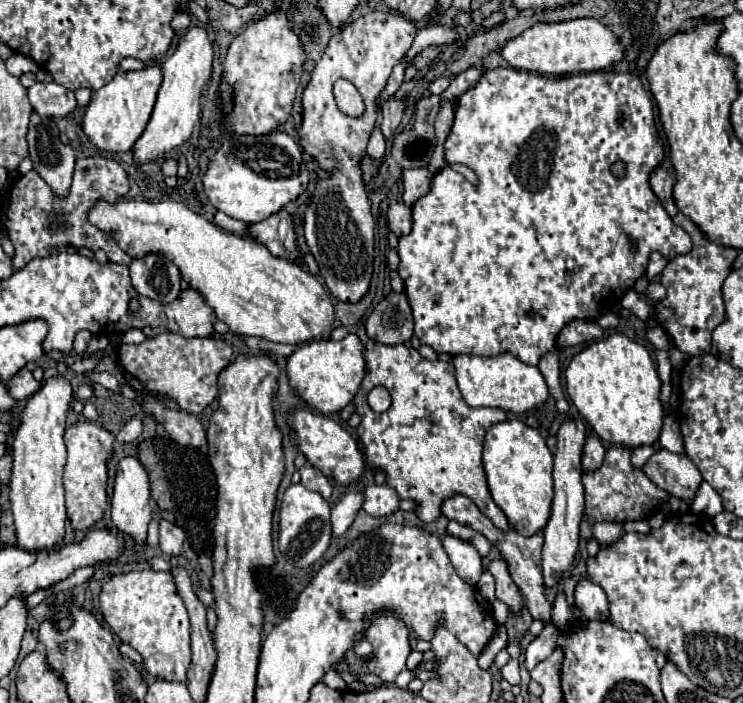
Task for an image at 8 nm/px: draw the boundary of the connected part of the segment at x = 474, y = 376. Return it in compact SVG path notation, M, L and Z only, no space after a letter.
M501 352L497 356L459 354L459 356L453 356L453 366L455 366L455 378L459 384L461 396L465 404L471 408L495 406L513 414L523 414L543 404L549 396L545 378L541 376L539 368L521 362L509 352Z

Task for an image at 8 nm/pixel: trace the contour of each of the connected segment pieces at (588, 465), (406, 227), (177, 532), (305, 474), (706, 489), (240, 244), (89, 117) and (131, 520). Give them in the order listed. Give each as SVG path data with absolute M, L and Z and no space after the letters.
M589 436L583 448L583 470L597 470L603 462L605 448L597 436Z
M401 202L391 204L389 210L387 210L387 222L389 222L389 230L391 230L397 238L409 234L409 232L411 232L411 224L413 224L411 208L407 208L407 206L401 204Z
M169 520L159 522L159 548L169 556L179 556L183 550L185 532Z
M305 464L305 466L299 470L299 474L301 474L301 484L303 484L305 488L309 488L309 490L313 490L313 492L319 492L325 500L331 498L331 484L329 484L329 480L327 480L319 470L315 470L315 468L311 468L309 464Z
M703 482L701 488L697 490L697 496L693 500L693 508L697 508L697 512L703 512L705 516L713 518L719 512L723 512L723 504L721 504L721 496L707 484Z
M97 200L97 202L93 204L93 208L89 210L89 218L87 218L87 220L89 220L89 224L97 226L101 232L105 232L107 236L111 236L111 238L119 244L119 248L121 248L125 254L129 254L133 260L135 260L135 258L145 258L147 254L163 254L163 256L167 256L167 258L179 268L179 274L181 274L181 278L189 284L189 288L197 290L197 292L203 296L203 300L207 302L207 306L213 308L215 316L217 316L219 320L223 320L223 322L229 326L229 330L231 330L233 334L237 334L237 336L257 336L257 338L265 338L265 340L271 340L271 342L283 342L283 344L297 344L297 342L311 340L311 338L329 338L331 324L333 324L333 302L331 302L329 294L325 292L325 288L321 286L321 282L319 282L313 274L309 274L303 266L299 266L299 264L287 260L287 258L273 256L273 254L267 250L267 246L263 246L263 244L259 244L259 242L255 242L255 240L251 240L251 238L237 236L237 234L231 234L231 232L221 230L217 224L213 224L213 222L207 220L205 216L199 216L199 214L191 212L191 210L189 210L185 204L181 204L181 202L175 202L175 200L163 200L163 202L117 200L117 202L111 204L111 202L107 202L107 200Z
M157 64L145 66L137 72L117 72L109 84L93 92L91 104L87 106L83 130L89 136L89 140L97 148L109 152L131 150L133 144L141 138L143 130L147 128L161 82L163 82L163 72Z
M125 456L117 462L117 474L115 474L115 488L113 488L113 500L111 500L111 518L119 532L125 532L125 536L133 536L133 540L143 546L147 538L147 524L151 520L151 506L149 506L149 480L147 470L137 460L137 456Z

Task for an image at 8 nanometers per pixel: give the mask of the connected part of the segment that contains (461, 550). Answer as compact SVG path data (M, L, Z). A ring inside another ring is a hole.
M445 534L443 548L445 548L451 564L455 566L457 574L463 580L469 580L469 584L477 584L477 580L479 580L479 576L483 572L483 564L481 564L481 556L475 550L475 546L471 542L467 542L467 540Z

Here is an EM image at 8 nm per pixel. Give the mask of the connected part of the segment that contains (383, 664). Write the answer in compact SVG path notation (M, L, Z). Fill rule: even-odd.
M381 614L367 630L367 640L375 648L375 660L367 662L367 668L385 684L395 682L399 672L405 670L405 662L411 652L409 628L405 628L401 620Z

